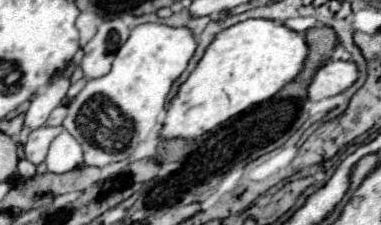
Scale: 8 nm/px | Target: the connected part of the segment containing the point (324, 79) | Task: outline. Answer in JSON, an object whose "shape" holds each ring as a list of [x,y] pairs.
{"shape":[[[350,60],[328,61],[322,70],[314,76],[314,82],[308,90],[308,100],[322,100],[336,96],[350,88],[358,80],[358,66]]]}

